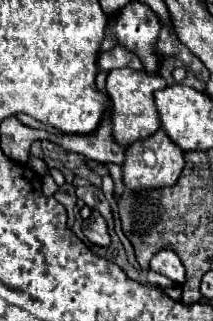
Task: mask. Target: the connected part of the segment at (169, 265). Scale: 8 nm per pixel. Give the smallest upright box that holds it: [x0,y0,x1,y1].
[150,250,184,286]

